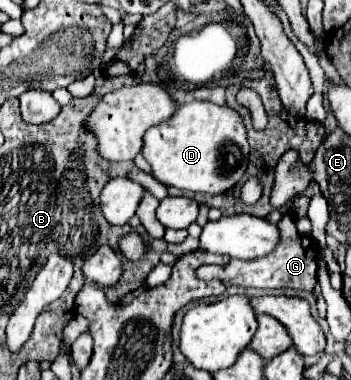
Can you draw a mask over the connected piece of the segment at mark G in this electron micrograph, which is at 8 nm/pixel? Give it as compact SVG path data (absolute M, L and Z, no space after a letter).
M285 214L281 220L281 242L273 254L257 260L231 260L225 266L201 266L197 270L199 278L217 278L221 282L247 286L247 288L295 288L311 292L317 282L317 256L319 248L313 238L297 232L293 216Z

